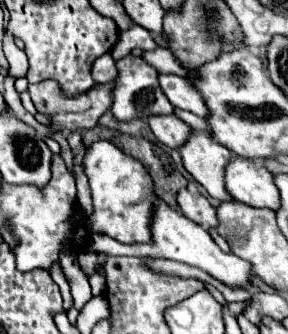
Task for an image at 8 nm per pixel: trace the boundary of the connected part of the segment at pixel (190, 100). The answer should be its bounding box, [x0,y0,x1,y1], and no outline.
[159,74,209,118]

